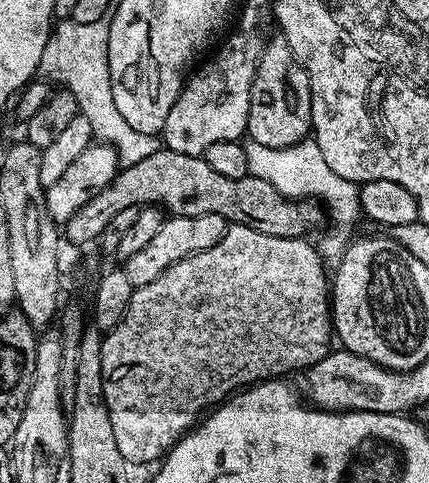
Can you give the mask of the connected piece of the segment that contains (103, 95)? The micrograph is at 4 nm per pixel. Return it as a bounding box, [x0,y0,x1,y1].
[40,16,159,165]

